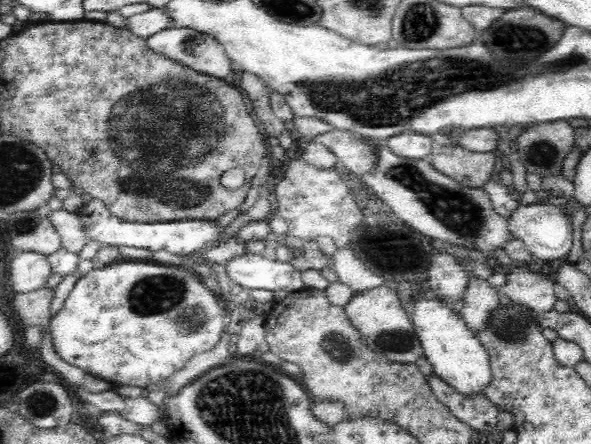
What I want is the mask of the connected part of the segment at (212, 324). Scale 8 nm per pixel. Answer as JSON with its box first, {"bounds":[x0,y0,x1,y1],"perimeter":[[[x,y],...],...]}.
{"bounds":[48,261,227,387],"perimeter":[[[126,261],[126,263],[114,263],[114,265],[95,266],[88,275],[83,278],[79,277],[70,288],[69,297],[66,299],[63,307],[52,317],[48,323],[49,331],[53,337],[54,347],[58,355],[74,367],[88,372],[94,377],[106,380],[111,384],[117,385],[134,385],[134,387],[150,387],[154,383],[163,379],[168,379],[173,373],[182,369],[192,359],[192,357],[206,353],[214,349],[219,344],[224,334],[227,320],[226,311],[220,307],[219,299],[212,294],[203,282],[196,281],[196,275],[188,268],[165,265],[162,263],[134,263],[134,261]]]}

